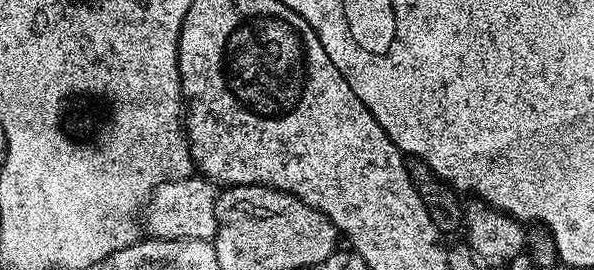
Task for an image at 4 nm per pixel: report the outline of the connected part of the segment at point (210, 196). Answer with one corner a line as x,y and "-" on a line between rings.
201,175
166,181
156,187
144,206
144,232
150,238
169,239
170,241
179,238
212,240
218,229
218,217
215,209
216,196
216,186

